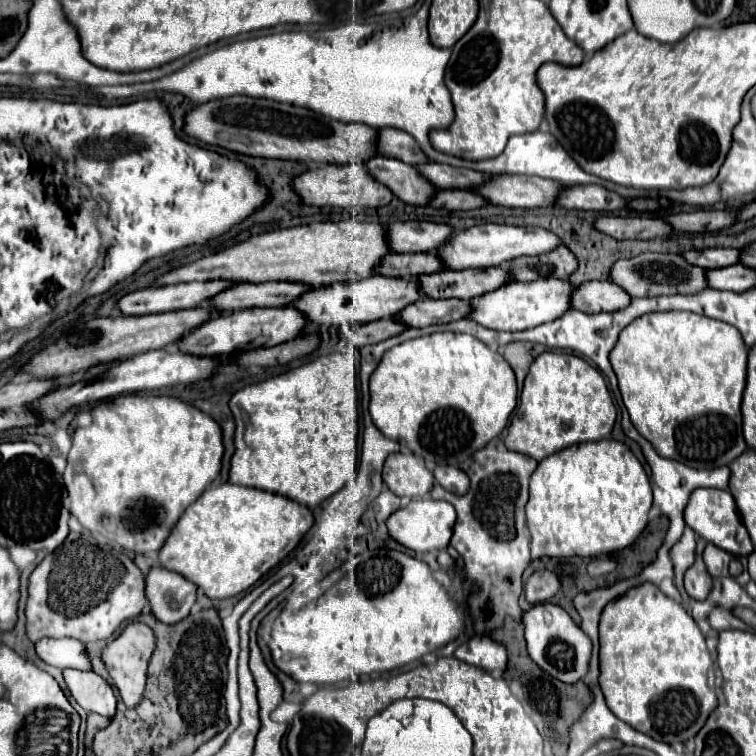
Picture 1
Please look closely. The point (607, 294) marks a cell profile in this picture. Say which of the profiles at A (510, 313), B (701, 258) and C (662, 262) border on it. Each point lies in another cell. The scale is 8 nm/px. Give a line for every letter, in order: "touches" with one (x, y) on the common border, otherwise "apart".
A: touches (572, 296)
B: apart
C: touches (623, 287)

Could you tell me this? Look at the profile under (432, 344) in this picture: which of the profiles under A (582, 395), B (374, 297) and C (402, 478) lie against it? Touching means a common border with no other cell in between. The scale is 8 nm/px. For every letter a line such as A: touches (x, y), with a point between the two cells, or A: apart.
A: touches (513, 412)
B: apart
C: touches (418, 456)

